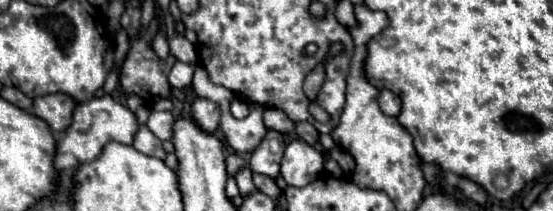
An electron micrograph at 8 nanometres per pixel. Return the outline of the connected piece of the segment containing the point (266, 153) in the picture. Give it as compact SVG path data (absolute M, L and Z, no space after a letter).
M268 130L262 144L252 152L250 170L276 178L280 174L280 160L284 156L284 138L276 130Z

